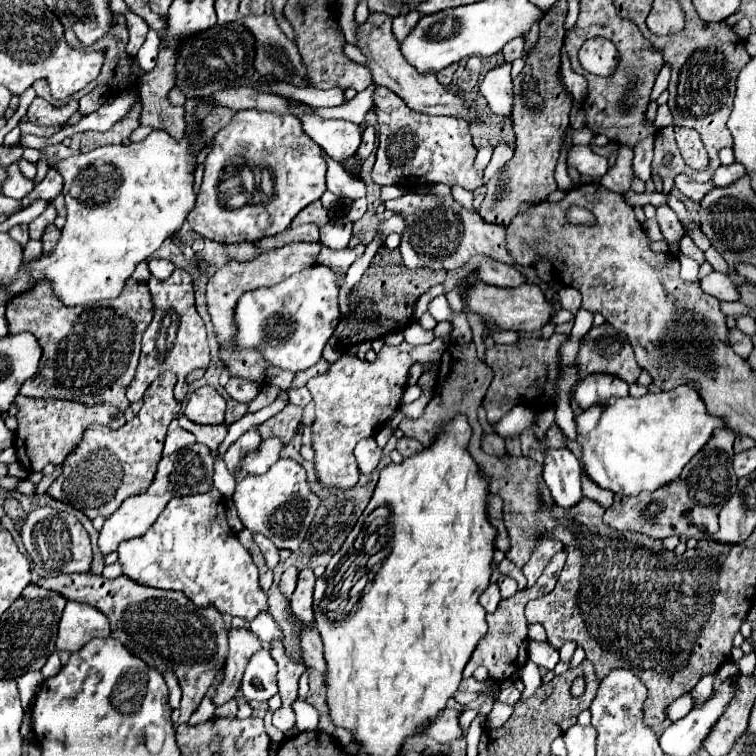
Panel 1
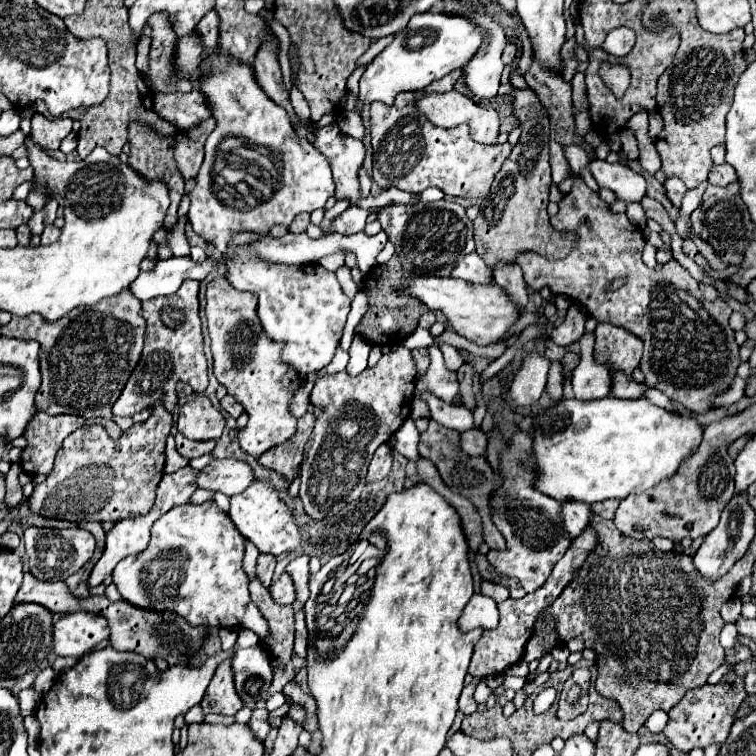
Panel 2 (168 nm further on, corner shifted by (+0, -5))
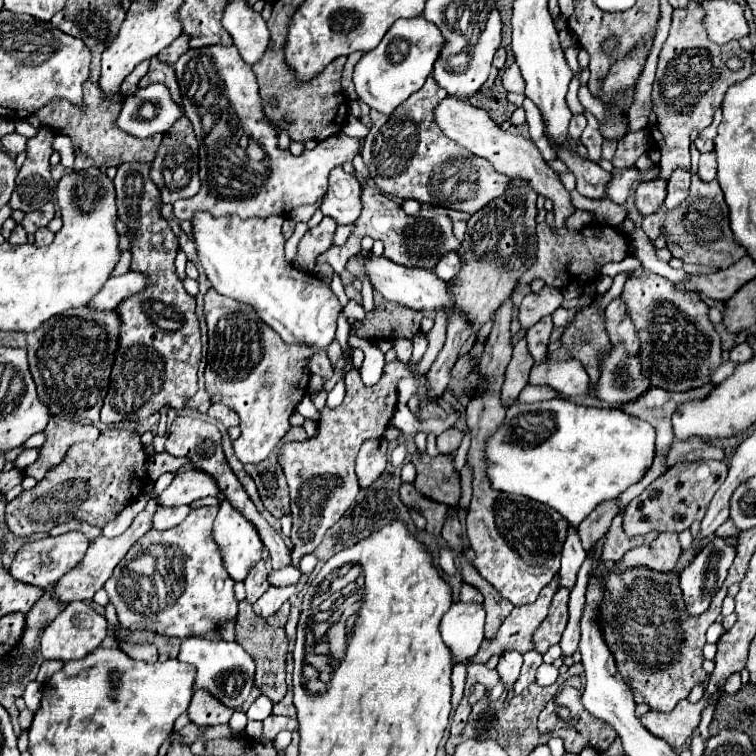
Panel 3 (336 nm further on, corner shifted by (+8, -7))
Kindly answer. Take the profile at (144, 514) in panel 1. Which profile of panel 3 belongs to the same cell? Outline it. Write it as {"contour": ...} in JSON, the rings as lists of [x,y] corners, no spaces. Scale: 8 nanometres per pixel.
{"contour":[[[151,489],[149,491],[149,501],[147,501],[147,507],[133,519],[133,523],[131,523],[131,527],[125,531],[125,533],[121,533],[119,537],[113,537],[113,539],[107,539],[107,537],[97,537],[91,545],[89,545],[89,551],[87,551],[87,555],[85,555],[85,559],[77,565],[77,567],[73,567],[73,571],[69,571],[67,575],[63,575],[59,581],[57,581],[57,585],[55,585],[55,599],[61,599],[61,601],[65,601],[65,603],[71,603],[71,601],[83,601],[83,599],[93,599],[93,595],[103,587],[103,583],[111,577],[111,573],[113,573],[113,569],[117,567],[117,563],[127,555],[127,551],[135,545],[135,541],[139,539],[139,537],[143,537],[149,529],[151,529],[151,525],[153,525],[153,515],[155,515],[155,511],[159,509],[159,501],[157,501],[157,495],[155,495],[155,491]]]}

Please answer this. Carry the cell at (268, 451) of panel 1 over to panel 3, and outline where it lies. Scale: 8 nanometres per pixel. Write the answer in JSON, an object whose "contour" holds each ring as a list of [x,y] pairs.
{"contour":[[[191,469],[185,473],[177,473],[173,483],[159,495],[159,499],[163,507],[173,507],[173,505],[189,505],[197,499],[219,495],[221,495],[219,485],[207,471]]]}

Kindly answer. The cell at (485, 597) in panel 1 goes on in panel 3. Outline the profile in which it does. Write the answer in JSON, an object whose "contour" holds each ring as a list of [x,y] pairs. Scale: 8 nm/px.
{"contour":[[[453,603],[453,607],[441,619],[441,637],[451,647],[455,663],[465,663],[471,659],[481,641],[485,625],[483,603]]]}

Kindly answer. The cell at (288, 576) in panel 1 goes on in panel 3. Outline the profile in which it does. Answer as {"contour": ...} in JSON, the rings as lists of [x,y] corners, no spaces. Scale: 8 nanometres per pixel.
{"contour":[[[269,587],[255,603],[253,603],[253,611],[259,617],[269,617],[273,615],[291,595],[297,593],[297,587]]]}

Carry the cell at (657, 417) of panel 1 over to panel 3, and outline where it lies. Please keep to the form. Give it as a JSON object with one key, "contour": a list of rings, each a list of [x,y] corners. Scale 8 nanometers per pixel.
{"contour":[[[549,399],[539,403],[515,403],[507,409],[507,419],[495,435],[487,439],[487,475],[497,491],[525,495],[559,511],[573,527],[603,501],[617,499],[649,471],[655,455],[653,427],[621,409],[601,409],[577,405],[569,399]]]}

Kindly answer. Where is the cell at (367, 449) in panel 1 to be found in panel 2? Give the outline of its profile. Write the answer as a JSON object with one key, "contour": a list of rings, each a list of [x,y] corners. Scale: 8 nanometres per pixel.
{"contour":[[[385,443],[377,449],[377,453],[373,455],[371,459],[371,465],[369,465],[369,473],[367,473],[367,481],[379,481],[383,477],[389,475],[391,471],[391,465],[393,465],[393,457],[391,457],[391,447]]]}

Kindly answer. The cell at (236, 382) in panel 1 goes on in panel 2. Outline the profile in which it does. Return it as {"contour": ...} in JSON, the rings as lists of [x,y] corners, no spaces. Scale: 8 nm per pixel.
{"contour":[[[225,395],[225,397],[221,399],[221,407],[223,407],[231,417],[235,417],[235,419],[243,413],[243,407],[241,407],[231,395]]]}

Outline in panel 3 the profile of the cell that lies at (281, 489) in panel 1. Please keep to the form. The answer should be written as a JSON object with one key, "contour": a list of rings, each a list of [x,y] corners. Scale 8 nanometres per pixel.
{"contour":[[[227,499],[221,501],[213,527],[213,537],[221,545],[225,569],[235,581],[243,581],[249,569],[257,561],[261,561],[263,541],[255,525]]]}

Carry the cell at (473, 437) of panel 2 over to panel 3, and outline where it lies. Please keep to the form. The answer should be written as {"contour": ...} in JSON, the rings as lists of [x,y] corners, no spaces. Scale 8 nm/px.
{"contour":[[[451,427],[447,431],[443,431],[439,437],[437,437],[437,449],[439,453],[455,453],[461,445],[461,439],[463,439],[463,431],[457,429],[457,427]]]}

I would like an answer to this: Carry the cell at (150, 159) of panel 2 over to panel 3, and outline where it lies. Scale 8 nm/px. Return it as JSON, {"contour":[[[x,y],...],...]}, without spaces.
{"contour":[[[123,163],[117,167],[115,191],[119,219],[133,231],[131,271],[147,273],[153,283],[135,299],[117,307],[121,315],[121,347],[113,365],[109,395],[101,409],[101,421],[111,425],[119,421],[139,421],[171,405],[183,409],[197,393],[197,367],[201,361],[199,321],[195,315],[195,297],[187,295],[175,271],[177,237],[161,217],[161,191],[149,179],[151,163]]]}

